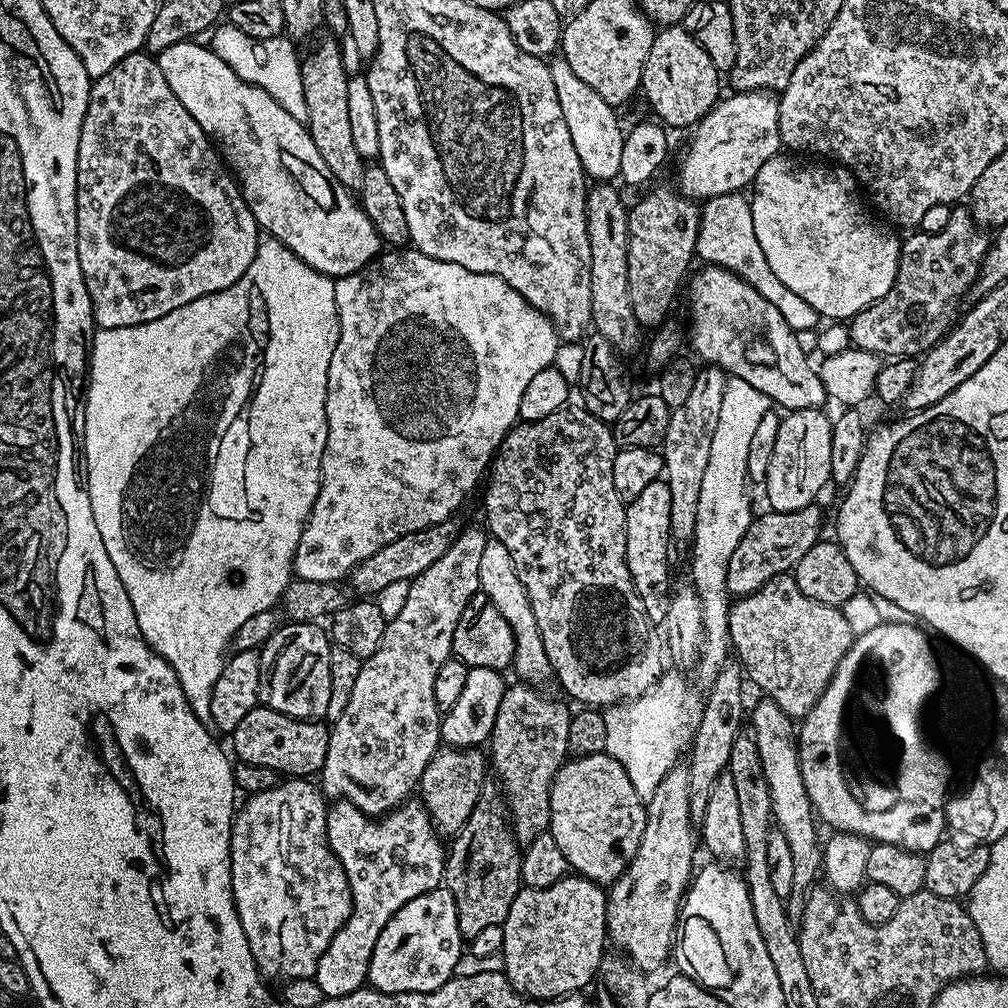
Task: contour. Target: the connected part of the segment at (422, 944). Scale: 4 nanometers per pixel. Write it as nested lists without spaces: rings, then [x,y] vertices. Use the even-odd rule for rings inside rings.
[[[443,886],[422,894],[386,922],[370,958],[367,983],[377,992],[433,992],[456,975],[458,958],[466,951],[464,935],[458,930],[458,906],[454,894]]]

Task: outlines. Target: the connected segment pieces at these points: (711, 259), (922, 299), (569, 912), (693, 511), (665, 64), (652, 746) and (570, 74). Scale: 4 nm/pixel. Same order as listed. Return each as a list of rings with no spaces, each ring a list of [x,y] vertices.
[[[731,192],[730,194],[716,195],[705,201],[700,209],[696,256],[699,259],[702,258],[703,263],[729,269],[747,282],[768,302],[776,306],[778,312],[786,320],[786,324],[793,331],[810,330],[817,322],[820,322],[819,313],[808,302],[799,298],[798,294],[794,294],[788,286],[783,285],[771,270],[770,264],[766,262],[766,256],[762,254],[754,231],[751,201],[743,193]]]
[[[964,206],[952,208],[950,222],[942,231],[916,230],[909,235],[913,235],[909,240],[901,243],[892,289],[847,321],[851,347],[873,352],[881,358],[916,358],[948,333],[954,317],[961,311],[960,299],[971,293],[980,263],[990,247],[985,229],[972,219],[967,207],[960,207]]]
[[[579,874],[563,876],[545,888],[521,887],[520,892],[510,902],[510,914],[504,919],[504,976],[514,986],[514,990],[529,1000],[556,1000],[559,996],[583,993],[584,987],[591,985],[596,971],[606,954],[606,910],[608,898],[605,889]]]
[[[704,366],[694,378],[691,393],[682,406],[672,409],[670,426],[662,445],[664,475],[670,486],[671,539],[691,541],[698,518],[698,494],[702,494],[702,474],[710,462],[710,442],[714,442],[714,429],[718,426],[718,410],[722,410],[722,393],[726,390],[728,373],[715,366]]]
[[[664,26],[653,35],[640,86],[642,96],[648,99],[653,114],[657,116],[653,117],[661,125],[669,129],[691,129],[699,124],[700,119],[721,99],[720,80],[722,74],[714,62],[710,62],[706,50],[694,42],[694,38],[683,26]]]
[[[665,671],[661,675],[660,681],[637,700],[626,700],[623,704],[613,704],[603,709],[604,721],[606,722],[606,746],[604,747],[604,752],[609,756],[613,756],[624,767],[626,778],[630,778],[630,786],[634,786],[634,794],[638,794],[640,799],[645,802],[650,798],[650,794],[654,794],[654,789],[658,786],[658,782],[662,782],[662,778],[666,778],[666,774],[681,759],[685,749],[691,745],[692,736],[695,734],[696,727],[700,721],[701,693],[696,693],[680,677],[683,675],[679,671],[671,671]]]
[[[562,59],[551,61],[554,90],[558,90],[558,106],[562,106],[562,118],[566,118],[566,126],[570,126],[570,142],[574,142],[574,150],[578,150],[578,158],[584,167],[585,177],[592,182],[612,182],[620,175],[619,166],[622,159],[622,148],[625,129],[620,129],[620,120],[616,117],[617,109],[601,98],[570,66]]]

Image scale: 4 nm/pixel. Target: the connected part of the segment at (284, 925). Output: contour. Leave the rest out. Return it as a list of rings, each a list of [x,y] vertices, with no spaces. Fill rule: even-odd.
[[[288,778],[272,789],[249,795],[244,801],[232,822],[232,879],[237,897],[252,896],[256,892],[260,905],[256,912],[252,908],[240,912],[242,930],[256,957],[273,956],[276,960],[284,960],[286,971],[300,974],[305,971],[303,968],[313,967],[314,961],[326,950],[334,934],[348,921],[352,912],[352,891],[348,879],[326,838],[326,797],[311,779]],[[251,876],[256,876],[256,884]]]

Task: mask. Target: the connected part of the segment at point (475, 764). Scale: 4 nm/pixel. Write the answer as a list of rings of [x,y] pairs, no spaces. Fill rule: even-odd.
[[[441,746],[436,749],[434,758],[430,758],[426,770],[422,770],[422,778],[418,785],[419,799],[424,809],[428,811],[432,827],[445,837],[455,837],[466,822],[466,818],[470,818],[470,810],[474,810],[474,802],[478,802],[478,794],[482,794],[486,783],[486,777],[484,777],[486,756],[485,753],[483,756],[480,751],[479,747]]]

